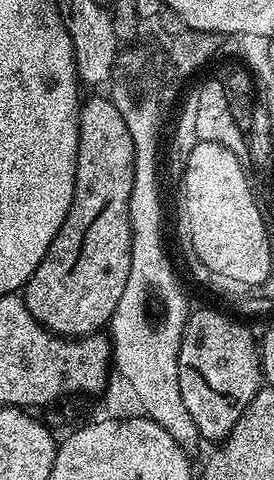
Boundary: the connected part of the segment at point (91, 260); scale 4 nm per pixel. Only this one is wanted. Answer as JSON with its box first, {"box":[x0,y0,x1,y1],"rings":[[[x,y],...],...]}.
{"box":[22,95,134,338],"rings":[[[107,95],[92,96],[80,105],[80,117],[78,118],[78,158],[76,159],[76,181],[74,182],[74,198],[70,202],[70,210],[58,230],[54,234],[54,242],[50,242],[50,250],[46,250],[46,258],[38,262],[38,270],[30,274],[22,289],[24,305],[30,310],[30,314],[43,328],[55,332],[57,336],[79,338],[90,336],[101,331],[100,328],[111,321],[114,314],[114,306],[118,306],[118,298],[122,298],[122,290],[126,290],[126,278],[130,278],[130,254],[132,253],[132,231],[130,230],[130,190],[134,186],[134,143],[131,141],[130,131],[126,128],[126,119],[118,112],[118,107],[109,100]]]}

